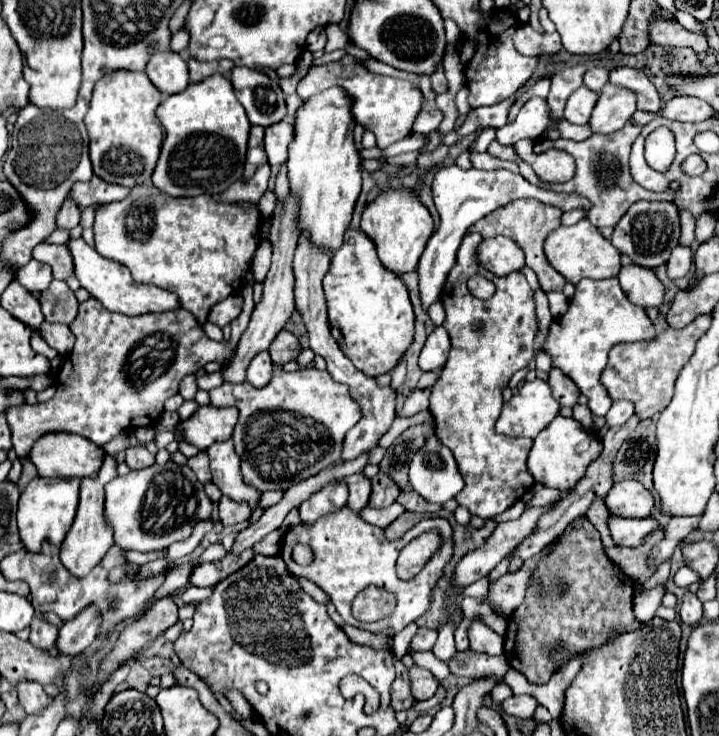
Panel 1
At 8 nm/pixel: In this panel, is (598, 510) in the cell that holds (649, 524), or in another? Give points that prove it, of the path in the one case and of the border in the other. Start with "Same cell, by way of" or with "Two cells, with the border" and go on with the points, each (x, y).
Two cells, with the border (610, 515), (610, 517), (608, 518), (608, 532), (610, 533), (611, 539), (615, 542), (615, 545)

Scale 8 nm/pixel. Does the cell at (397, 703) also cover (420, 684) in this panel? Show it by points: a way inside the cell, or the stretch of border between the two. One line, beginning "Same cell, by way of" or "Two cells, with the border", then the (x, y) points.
Two cells, with the border (406, 677), (407, 679), (409, 679), (410, 692), (413, 696), (413, 699), (416, 702)

